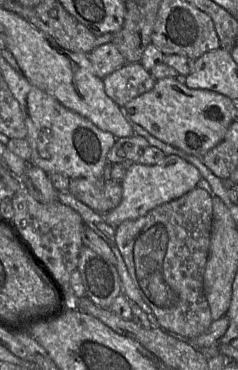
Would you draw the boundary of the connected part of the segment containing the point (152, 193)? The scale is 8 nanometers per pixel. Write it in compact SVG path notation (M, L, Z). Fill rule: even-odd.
M175 154L166 155L153 165L130 163L125 166L122 178L122 199L114 209L103 214L105 222L116 227L123 221L136 219L153 208L181 197L183 194L197 187L202 178L199 170L191 163Z

